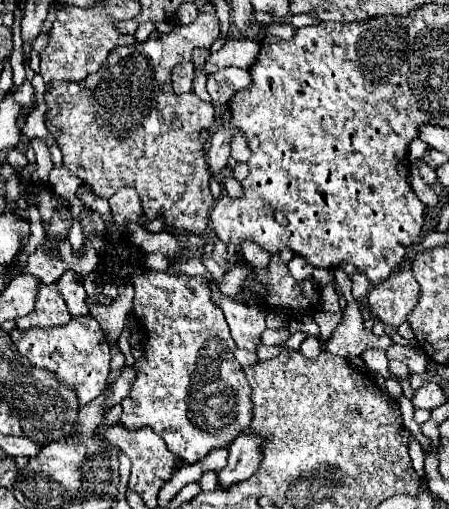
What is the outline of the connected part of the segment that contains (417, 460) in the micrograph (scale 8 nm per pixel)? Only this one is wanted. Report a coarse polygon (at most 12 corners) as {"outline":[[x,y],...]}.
{"outline":[[411,435],[409,455],[412,466],[424,486],[424,474],[425,453],[415,437]]}

